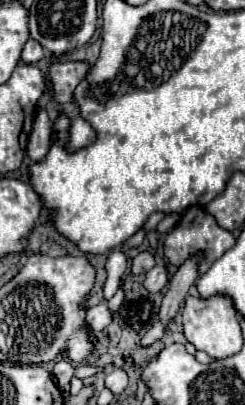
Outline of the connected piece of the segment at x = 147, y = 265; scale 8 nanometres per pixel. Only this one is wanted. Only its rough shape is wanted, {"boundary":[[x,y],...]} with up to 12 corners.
{"boundary":[[140,252],[132,260],[132,274],[140,276],[154,266],[150,252]]}

